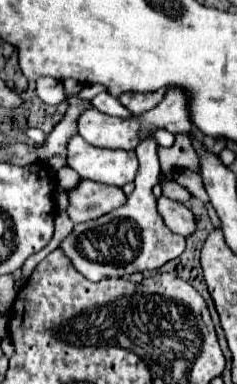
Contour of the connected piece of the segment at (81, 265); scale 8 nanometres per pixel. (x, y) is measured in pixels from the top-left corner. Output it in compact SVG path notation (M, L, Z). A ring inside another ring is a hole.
M143 139L137 149L135 149L137 157L139 157L139 169L135 175L135 189L133 193L127 197L127 203L95 221L87 221L87 223L79 223L73 227L73 231L61 241L59 249L63 251L63 255L71 261L71 265L89 281L101 281L107 277L129 277L133 273L143 273L143 271L153 271L163 267L167 261L179 257L185 251L185 237L183 235L173 235L167 225L163 223L163 219L157 213L157 205L155 205L155 197L151 193L153 185L159 183L159 161L157 161L157 143L153 139Z

